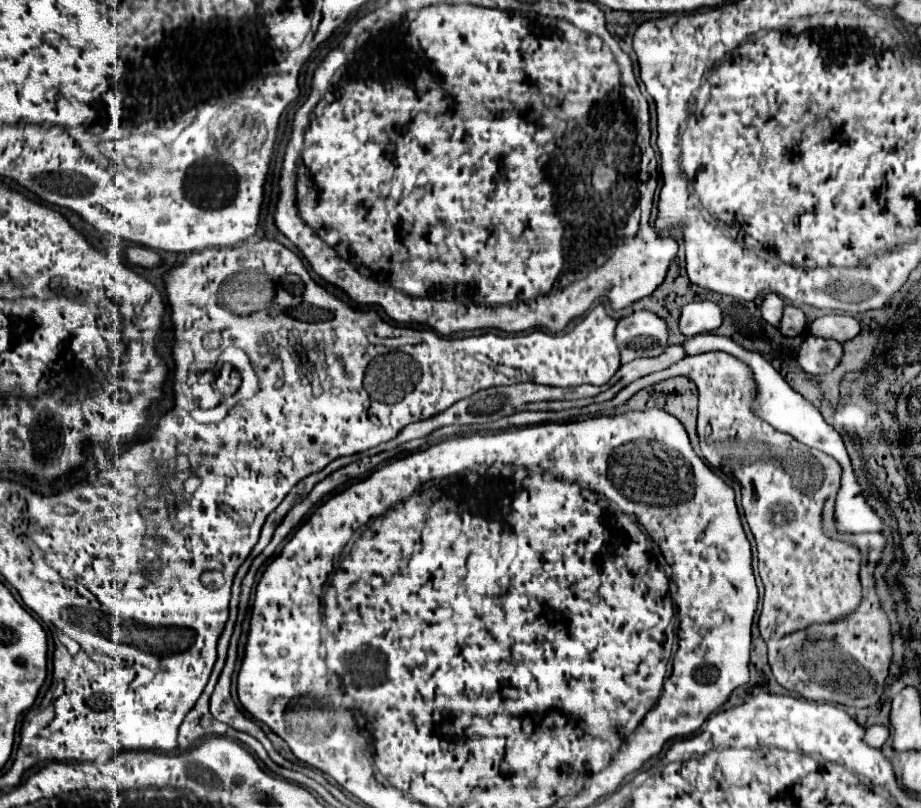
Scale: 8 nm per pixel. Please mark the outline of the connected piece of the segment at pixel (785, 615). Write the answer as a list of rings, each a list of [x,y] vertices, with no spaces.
[[[720,351],[684,357],[664,371],[650,373],[624,387],[614,399],[584,407],[580,413],[592,413],[592,407],[598,411],[624,403],[638,389],[674,375],[690,377],[700,391],[698,437],[706,461],[720,467],[724,457],[752,457],[748,463],[732,465],[730,471],[742,485],[744,517],[758,545],[758,569],[764,583],[764,607],[758,621],[762,639],[768,643],[770,637],[792,633],[810,621],[834,621],[848,615],[860,603],[860,555],[850,543],[832,541],[820,529],[822,505],[830,493],[830,481],[840,479],[840,467],[826,453],[812,451],[790,435],[772,429],[750,411],[754,385],[744,363]]]

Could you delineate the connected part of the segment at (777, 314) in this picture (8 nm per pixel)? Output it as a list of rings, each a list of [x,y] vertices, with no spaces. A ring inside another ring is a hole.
[[[768,293],[768,295],[762,299],[760,313],[762,313],[762,319],[768,321],[770,325],[778,325],[780,317],[782,317],[782,309],[784,309],[784,301],[782,301],[778,295]]]

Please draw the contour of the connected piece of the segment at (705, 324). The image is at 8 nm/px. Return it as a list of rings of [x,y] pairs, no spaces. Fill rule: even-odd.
[[[694,301],[682,307],[678,327],[686,337],[700,335],[700,333],[710,333],[718,329],[722,323],[722,313],[720,307],[712,301]]]

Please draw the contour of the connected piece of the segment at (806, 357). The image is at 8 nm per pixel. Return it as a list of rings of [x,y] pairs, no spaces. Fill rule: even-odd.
[[[804,337],[796,351],[796,363],[802,371],[810,375],[824,375],[830,373],[842,355],[842,345],[832,339],[820,339],[820,337]]]

